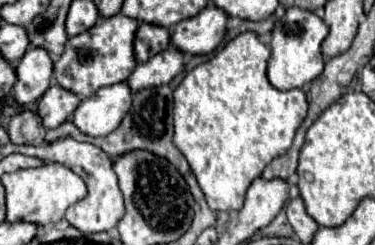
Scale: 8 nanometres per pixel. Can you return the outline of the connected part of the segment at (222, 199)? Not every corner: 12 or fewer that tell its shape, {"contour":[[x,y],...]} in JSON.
{"contour":[[242,33],[174,91],[174,145],[206,203],[238,211],[290,149],[302,89]]}

